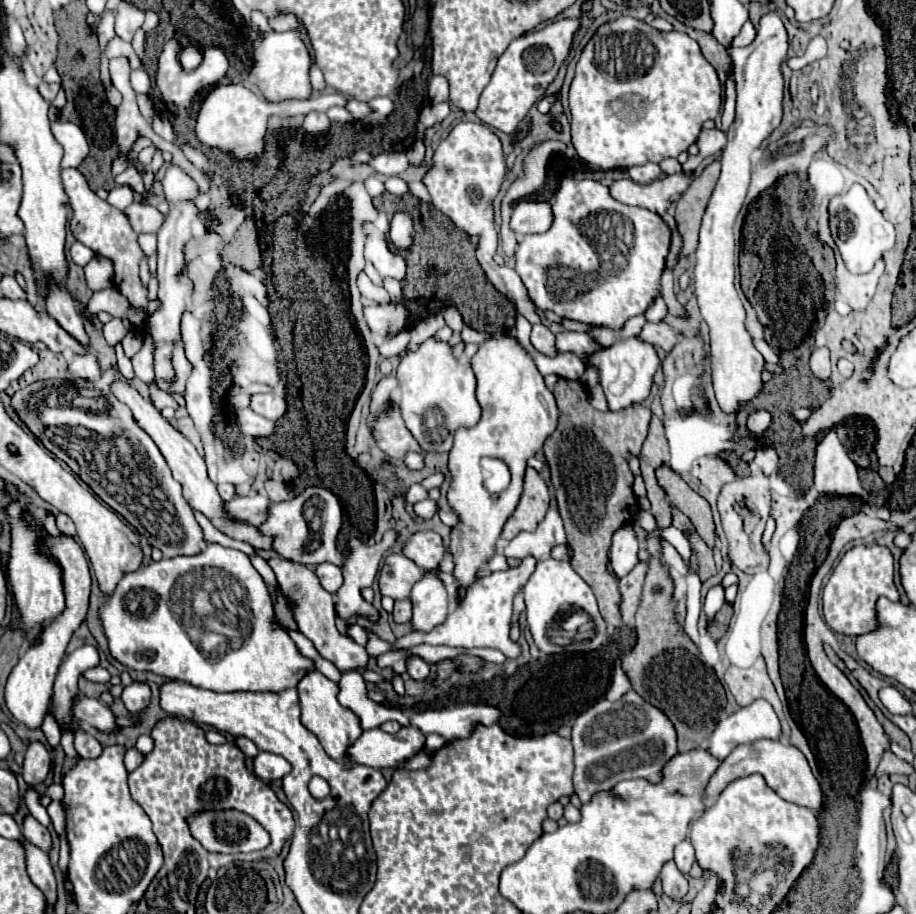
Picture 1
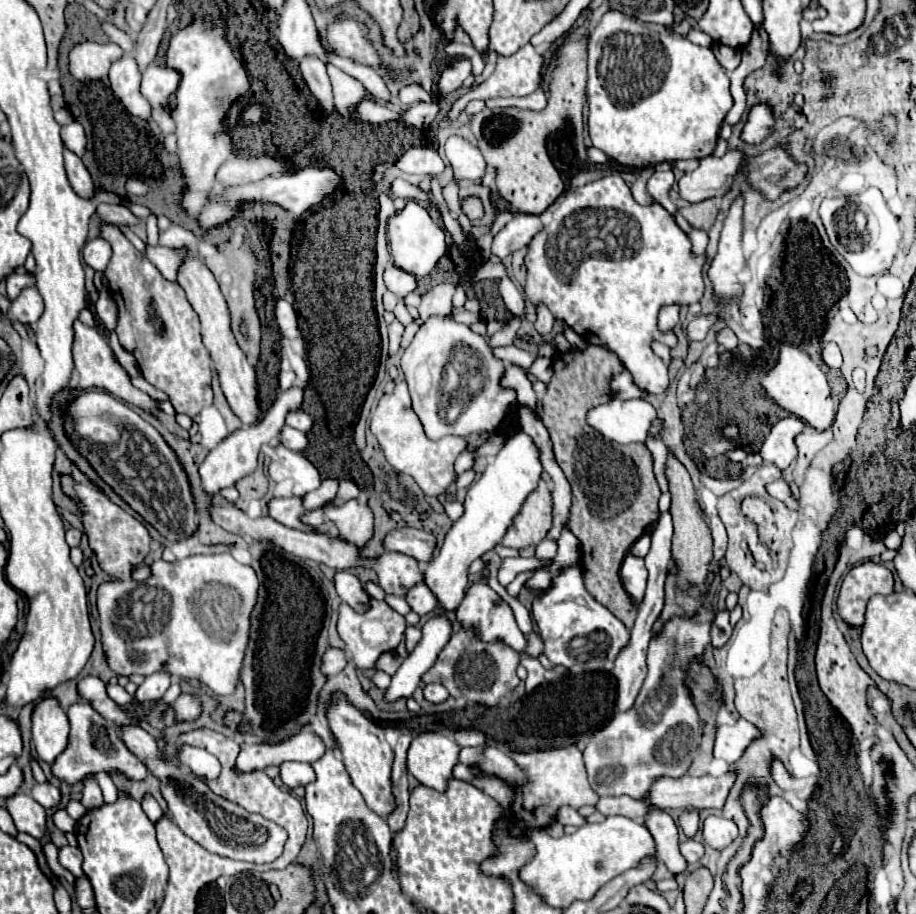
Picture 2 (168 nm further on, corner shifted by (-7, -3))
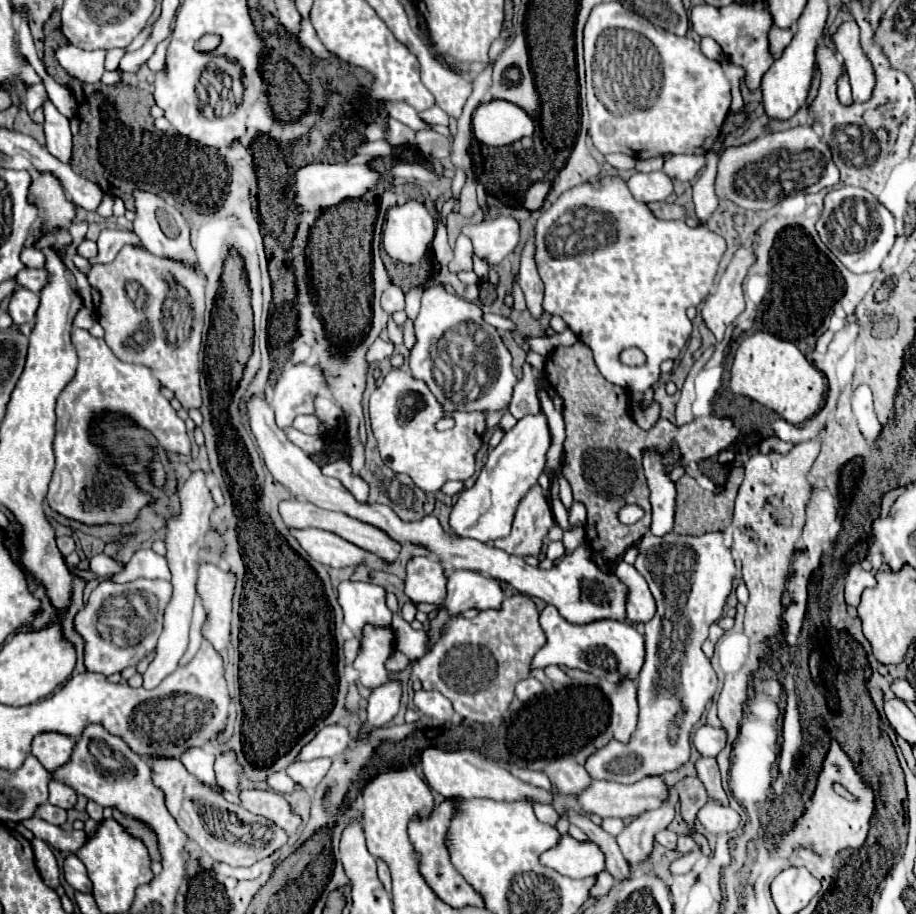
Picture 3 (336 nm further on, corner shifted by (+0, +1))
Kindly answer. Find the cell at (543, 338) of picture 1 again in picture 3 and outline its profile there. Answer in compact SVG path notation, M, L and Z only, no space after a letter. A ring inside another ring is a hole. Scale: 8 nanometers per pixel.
M533 231L529 233L529 239L521 251L521 267L519 267L519 287L525 293L525 301L527 301L527 309L531 311L531 315L535 319L541 317L543 307L543 281L537 273L537 265L535 265L535 241L533 241Z

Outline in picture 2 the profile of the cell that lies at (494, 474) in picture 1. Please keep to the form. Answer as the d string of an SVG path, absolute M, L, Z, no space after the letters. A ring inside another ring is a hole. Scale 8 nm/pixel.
M520 431L498 451L498 455L486 465L482 477L470 487L464 501L464 515L452 525L438 557L428 563L424 571L424 583L428 589L432 589L442 611L454 611L460 605L468 587L470 563L500 543L524 499L536 487L540 473L542 465L538 459L538 449L532 445L532 439Z

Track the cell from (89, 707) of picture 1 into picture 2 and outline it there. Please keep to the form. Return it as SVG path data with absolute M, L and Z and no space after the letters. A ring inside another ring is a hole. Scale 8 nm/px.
M128 725L128 729L118 727L118 733L124 745L128 747L128 751L140 757L146 763L146 767L160 779L162 795L168 801L168 809L176 825L206 851L250 863L270 863L282 853L286 843L286 831L280 825L264 819L262 815L248 813L240 805L214 795L202 781L194 779L182 767L170 761L162 761L156 739L150 733L146 733L142 727L138 725Z

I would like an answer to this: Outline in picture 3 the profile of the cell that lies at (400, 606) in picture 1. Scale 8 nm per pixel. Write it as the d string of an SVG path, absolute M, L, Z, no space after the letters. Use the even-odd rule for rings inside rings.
M413 557L407 563L405 595L415 603L441 605L445 601L445 571L439 561Z

